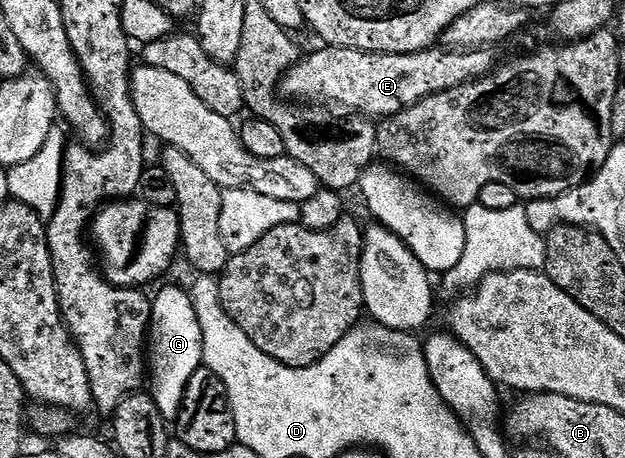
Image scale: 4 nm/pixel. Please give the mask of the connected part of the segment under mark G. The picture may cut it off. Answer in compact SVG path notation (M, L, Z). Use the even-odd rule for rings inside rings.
M175 284L167 285L153 297L146 356L150 393L165 421L172 422L180 411L186 384L203 365L203 340L191 293Z

